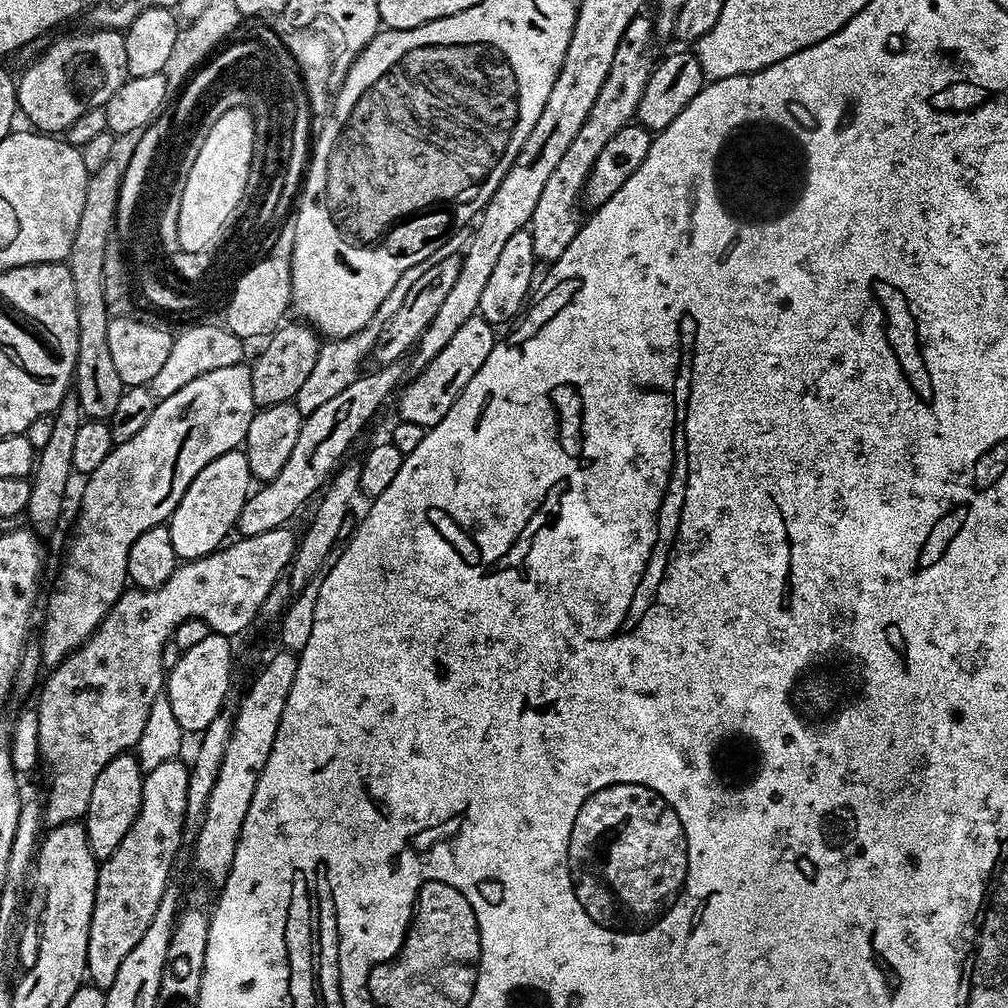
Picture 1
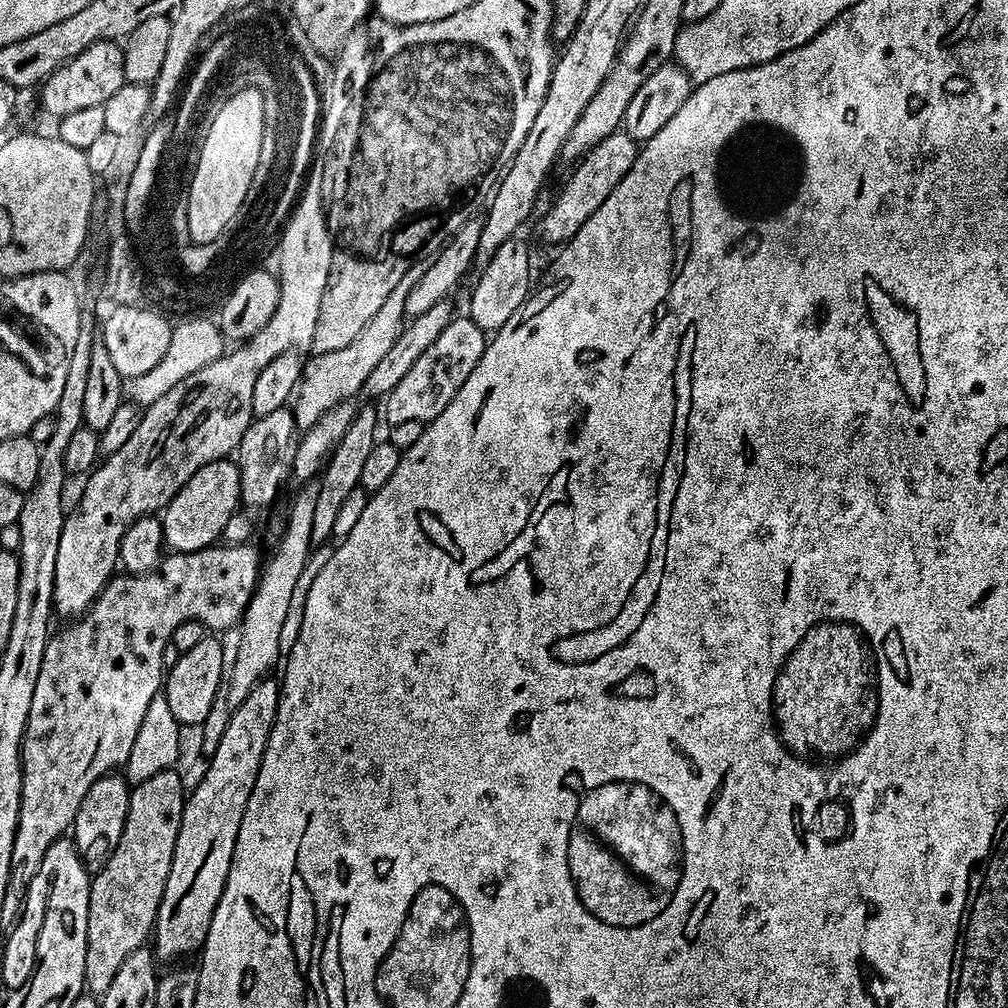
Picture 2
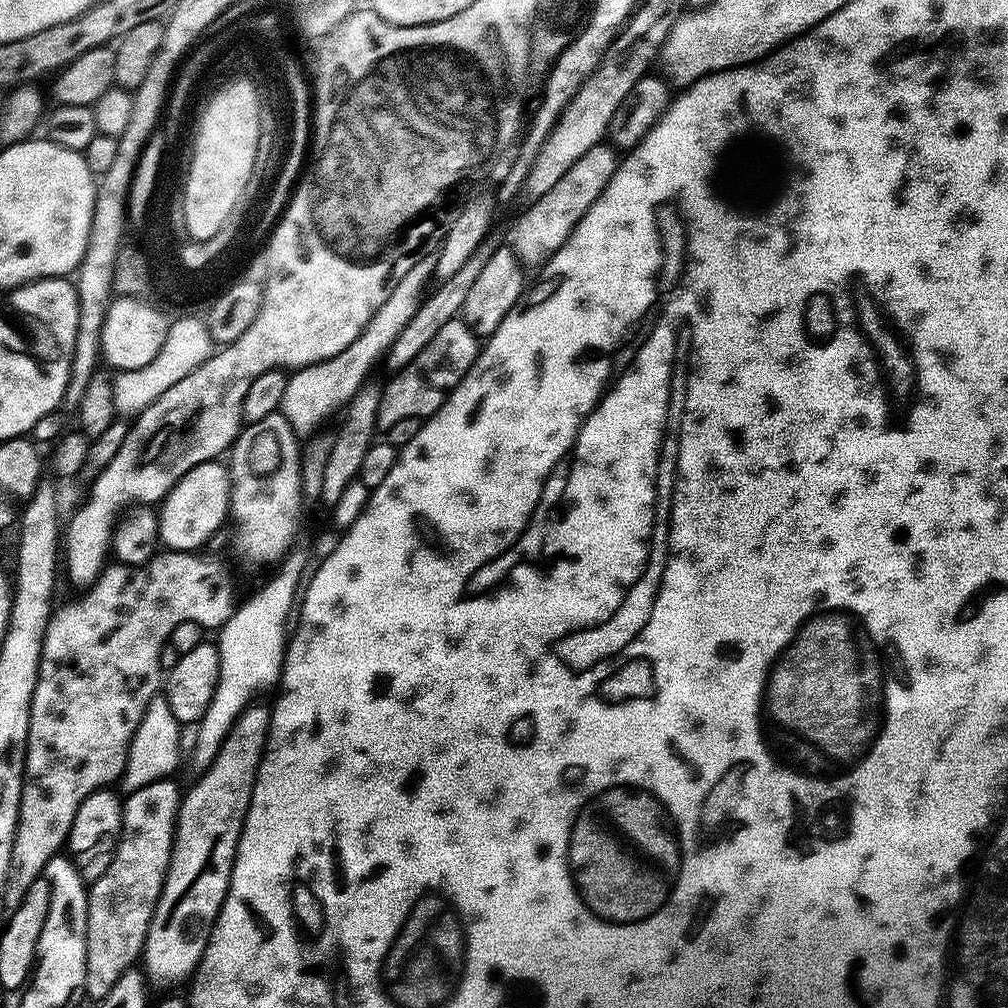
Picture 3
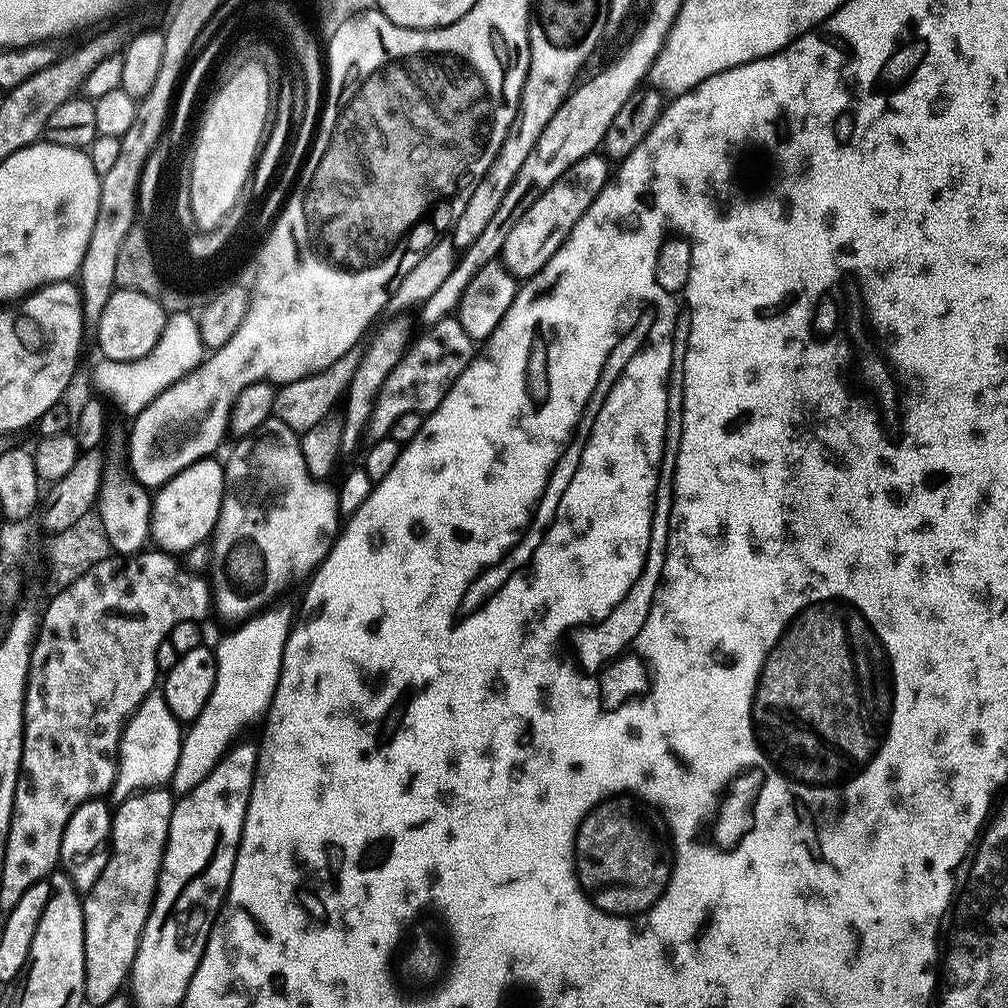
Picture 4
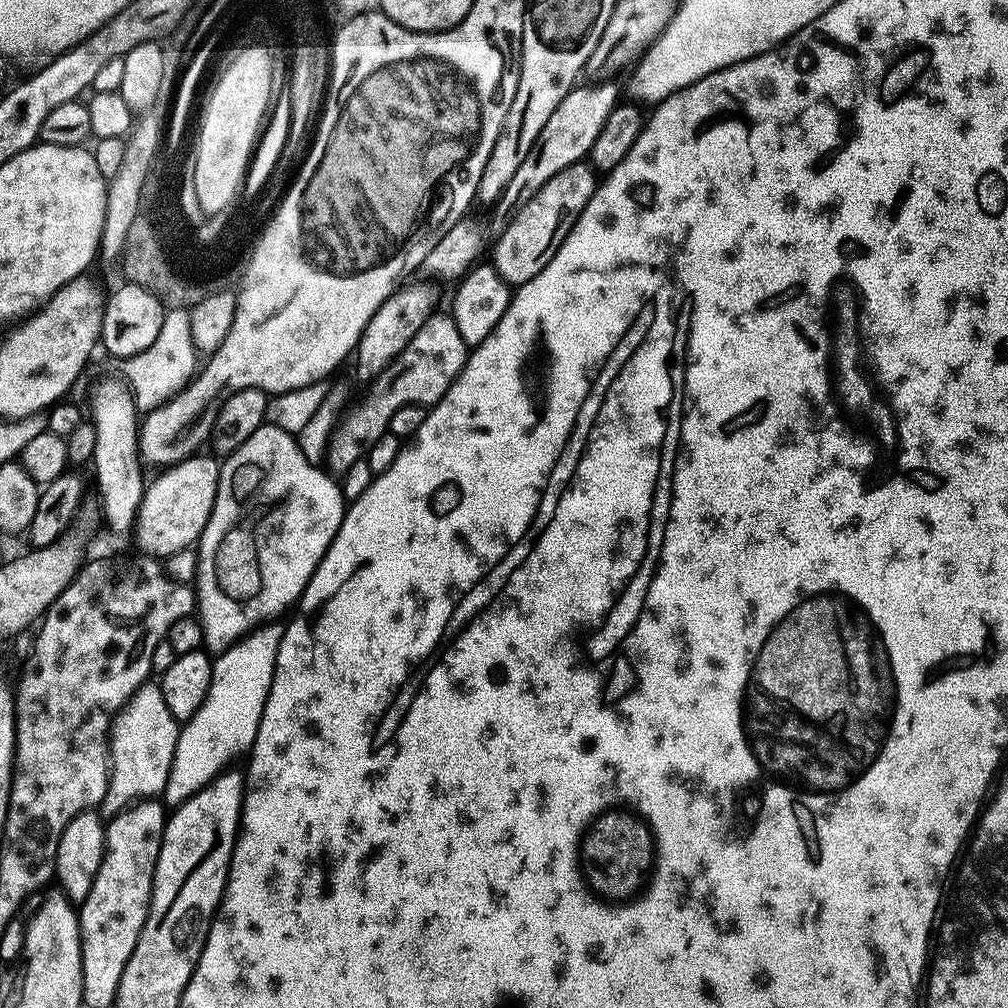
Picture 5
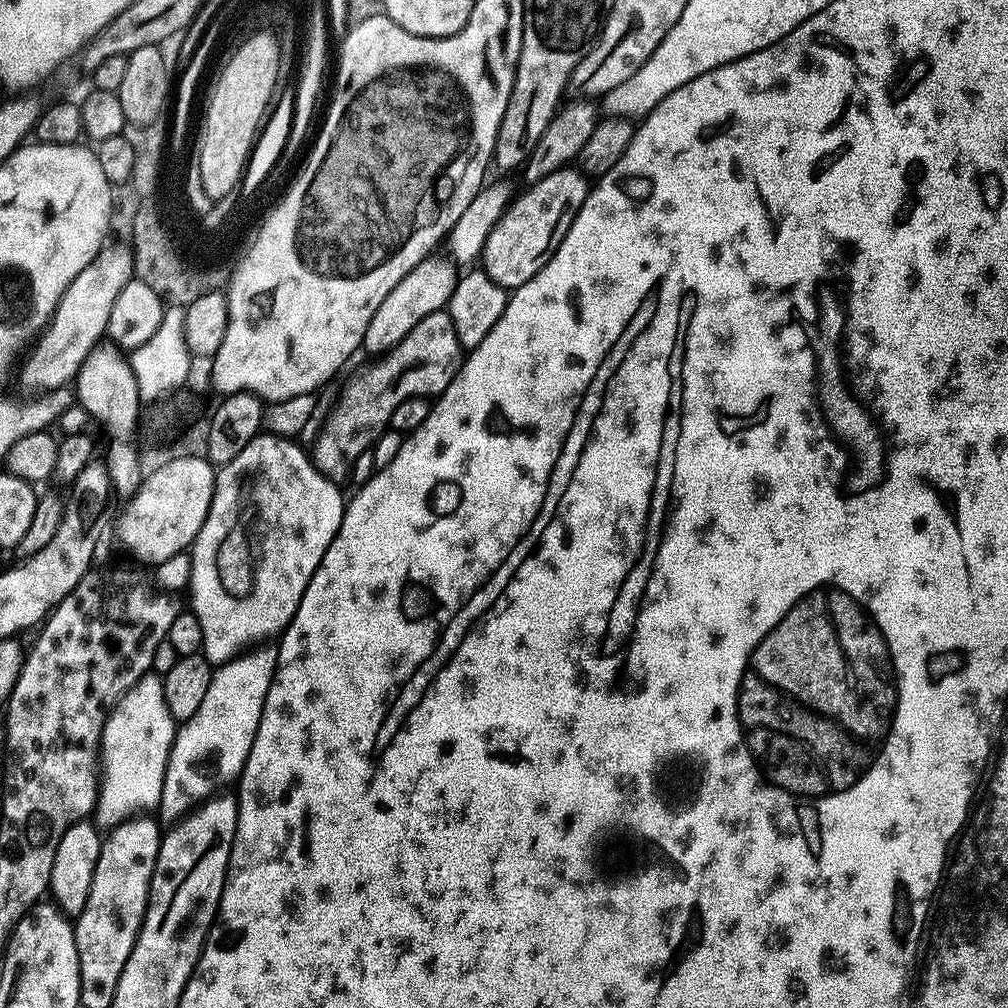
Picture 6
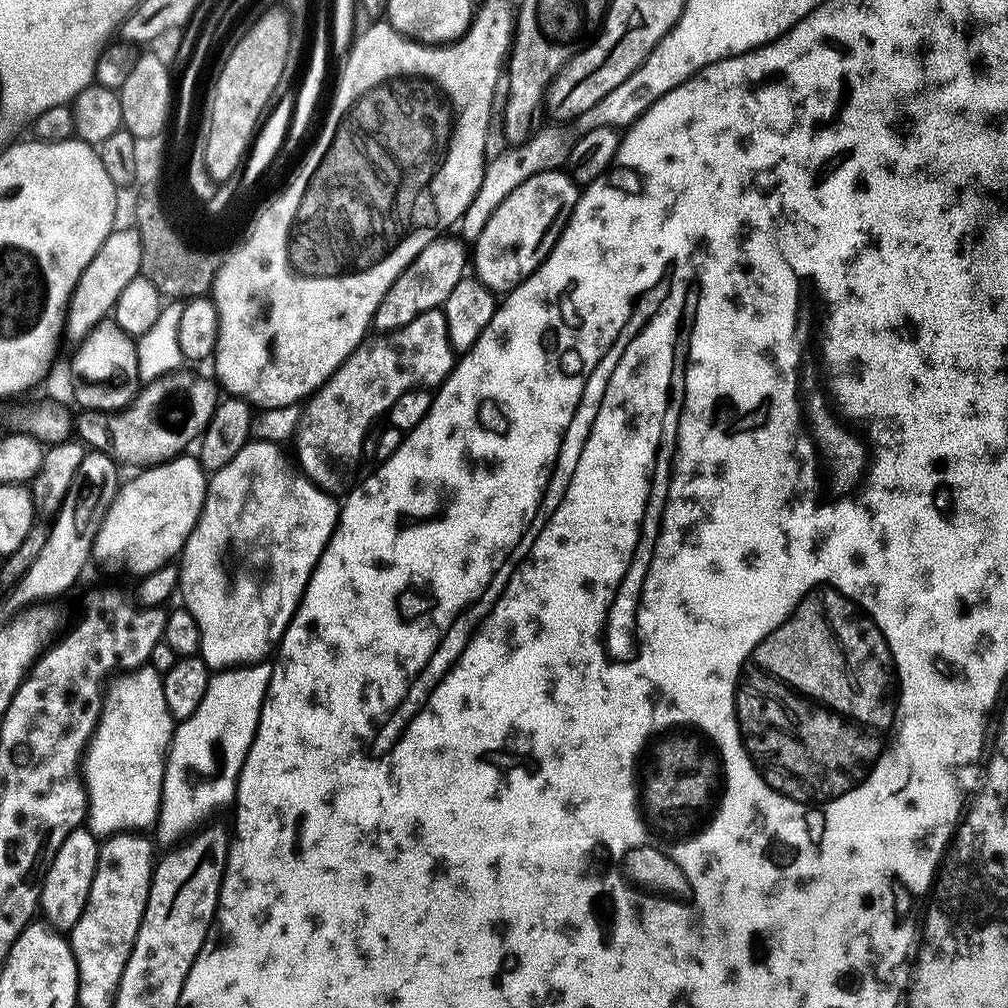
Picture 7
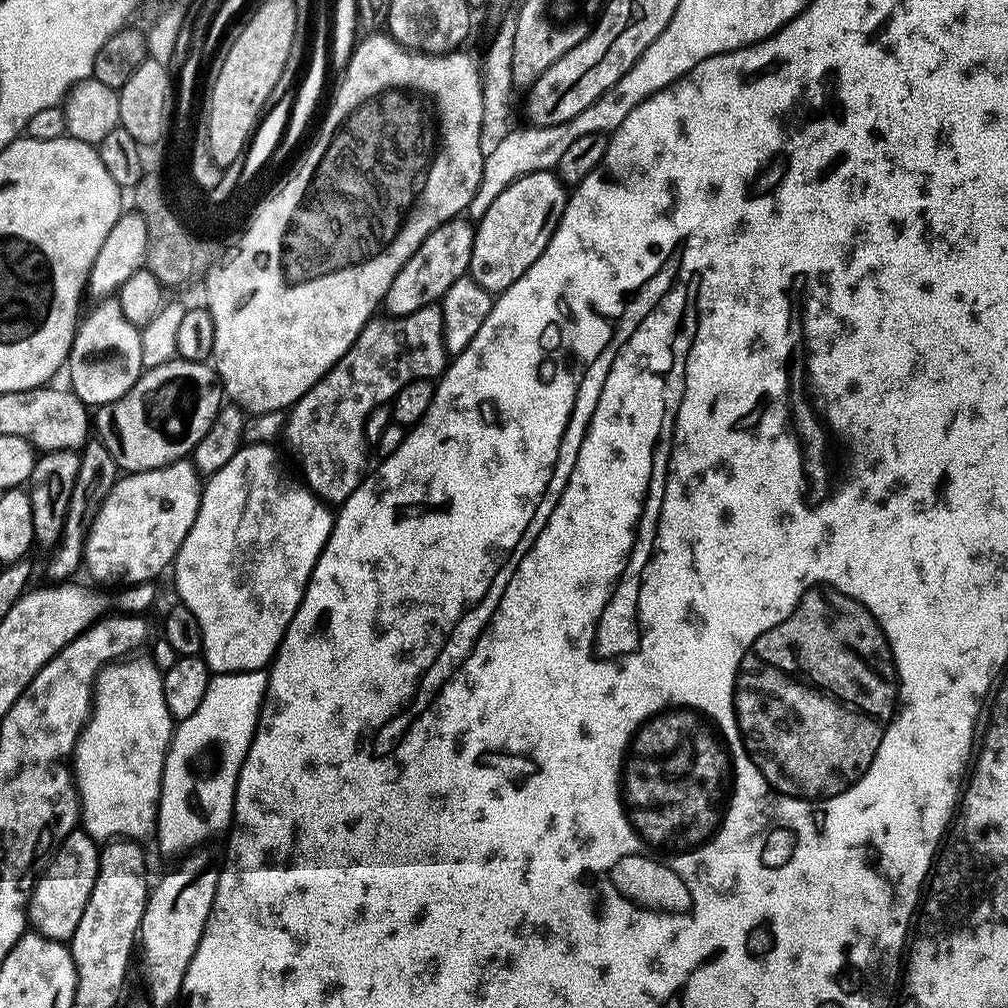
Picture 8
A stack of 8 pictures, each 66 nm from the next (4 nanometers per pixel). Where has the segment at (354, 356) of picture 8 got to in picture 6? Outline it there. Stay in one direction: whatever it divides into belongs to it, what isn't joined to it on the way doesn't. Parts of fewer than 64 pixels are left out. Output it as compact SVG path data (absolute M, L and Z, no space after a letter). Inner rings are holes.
M441 310L434 314L426 314L402 342L398 342L392 348L387 349L373 364L365 366L361 372L356 372L344 384L344 389L340 392L340 397L336 400L336 405L328 412L328 417L322 420L319 431L311 441L310 459L317 471L325 476L333 484L343 485L343 480L352 472L352 467L356 464L356 459L360 455L367 453L372 445L376 443L376 437L389 427L388 419L390 414L394 414L394 406L406 398L415 396L426 396L435 398L441 396L450 386L450 382L455 378L456 371L460 369L462 363L462 349L458 342L458 334L454 334L454 322L450 318L447 310Z

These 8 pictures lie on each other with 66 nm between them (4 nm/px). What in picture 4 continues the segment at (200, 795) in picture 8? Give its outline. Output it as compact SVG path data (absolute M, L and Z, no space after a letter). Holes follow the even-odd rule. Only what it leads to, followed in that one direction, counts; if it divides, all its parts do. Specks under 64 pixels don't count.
M273 607L261 611L243 621L233 636L228 636L220 645L215 645L216 681L214 690L210 690L210 698L206 706L202 706L202 714L187 725L180 741L180 757L170 781L173 793L183 794L194 790L198 782L202 782L214 770L229 748L237 743L240 731L247 724L252 724L267 713L272 702L272 695L280 677L284 643L294 627L294 616L282 609Z

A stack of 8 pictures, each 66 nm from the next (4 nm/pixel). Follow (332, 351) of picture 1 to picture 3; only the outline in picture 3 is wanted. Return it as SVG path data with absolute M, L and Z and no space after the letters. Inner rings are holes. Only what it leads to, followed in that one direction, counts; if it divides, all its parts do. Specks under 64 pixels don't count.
M395 289L389 291L388 296L382 302L382 306L370 318L370 322L360 331L358 338L354 338L354 342L350 342L350 346L346 346L346 350L342 350L334 358L323 360L317 364L307 364L305 368L297 368L286 379L286 390L282 390L282 402L278 411L286 418L286 422L290 422L290 426L296 431L297 437L308 438L313 434L319 433L324 423L335 414L339 413L354 398L354 394L361 385L366 382L368 371L371 370L376 358L383 355L396 340L400 331L406 327L411 318L408 316L408 296L400 296L400 292Z

